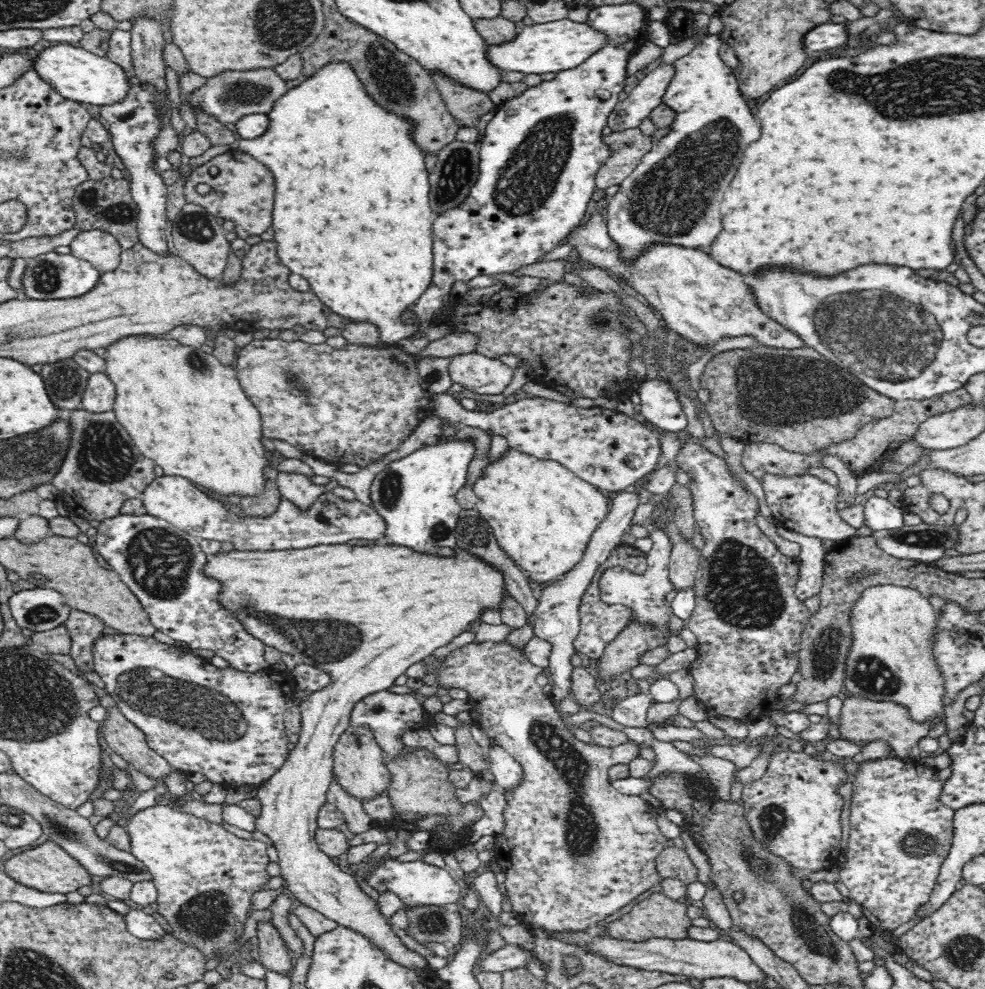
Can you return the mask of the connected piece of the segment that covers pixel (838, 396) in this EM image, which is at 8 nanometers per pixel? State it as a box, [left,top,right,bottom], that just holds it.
[699,344,895,454]

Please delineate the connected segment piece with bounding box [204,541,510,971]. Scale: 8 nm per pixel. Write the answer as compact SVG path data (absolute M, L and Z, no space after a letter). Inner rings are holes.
M381 541L379 543L370 543L365 545L348 545L346 544L331 544L331 545L318 545L312 548L290 549L280 551L266 551L254 550L252 552L242 552L241 550L232 550L229 553L220 553L216 555L207 555L208 562L204 566L206 575L216 577L216 579L222 581L222 592L220 592L220 601L226 605L228 611L232 612L232 615L236 619L240 620L244 627L248 629L248 632L252 633L253 637L260 639L265 645L277 648L282 653L291 654L298 664L306 663L312 666L318 667L326 671L332 677L332 681L329 686L326 686L323 690L318 690L306 697L299 704L301 709L301 732L299 742L296 744L296 748L287 756L285 764L273 774L266 782L258 787L257 798L261 803L260 816L255 820L256 831L260 832L271 840L271 844L275 846L278 854L278 864L281 868L281 877L284 879L288 890L296 896L296 898L306 906L317 910L322 913L326 918L336 921L339 925L352 927L356 931L362 932L366 935L370 941L374 941L374 944L378 945L380 949L386 951L386 955L390 955L397 964L403 966L409 966L418 968L422 971L428 967L424 956L419 955L416 952L412 952L400 943L400 939L392 933L390 927L388 927L389 920L384 918L382 913L378 910L378 907L374 905L372 899L360 890L360 887L354 881L354 877L344 873L338 865L336 865L331 856L322 852L315 839L315 832L318 830L317 817L320 813L320 808L327 803L326 791L330 784L333 775L333 762L332 754L334 752L334 746L338 742L340 734L349 728L351 712L354 706L366 698L366 696L375 694L376 692L386 691L394 684L394 681L400 674L405 674L406 669L413 664L421 662L426 658L432 656L432 652L436 648L442 648L442 646L448 646L456 636L466 632L468 626L472 624L477 625L482 621L482 614L486 610L493 610L494 612L502 612L502 602L506 600L506 596L509 596L508 587L506 587L506 579L504 579L504 572L500 572L498 568L494 568L492 564L484 562L480 556L464 550L464 548L458 548L454 546L452 548L452 556L438 556L438 554L422 554L422 552L416 552L408 546L396 546L396 544L386 543Z

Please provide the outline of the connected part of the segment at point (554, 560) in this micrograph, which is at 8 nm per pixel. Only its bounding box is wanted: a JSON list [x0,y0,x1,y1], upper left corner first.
[470,446,609,583]

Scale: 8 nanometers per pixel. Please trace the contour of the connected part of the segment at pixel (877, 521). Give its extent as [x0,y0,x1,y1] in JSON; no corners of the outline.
[863,496,902,530]

